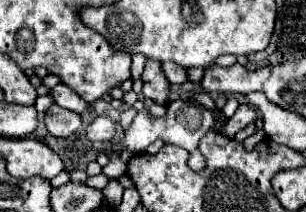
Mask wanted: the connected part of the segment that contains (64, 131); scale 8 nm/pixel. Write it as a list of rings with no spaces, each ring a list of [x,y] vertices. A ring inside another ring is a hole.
[[[52,106],[48,112],[46,112],[46,128],[52,136],[58,136],[58,138],[68,138],[70,134],[74,134],[78,128],[80,128],[80,116],[76,112],[70,112],[70,110],[64,110],[60,106]]]

